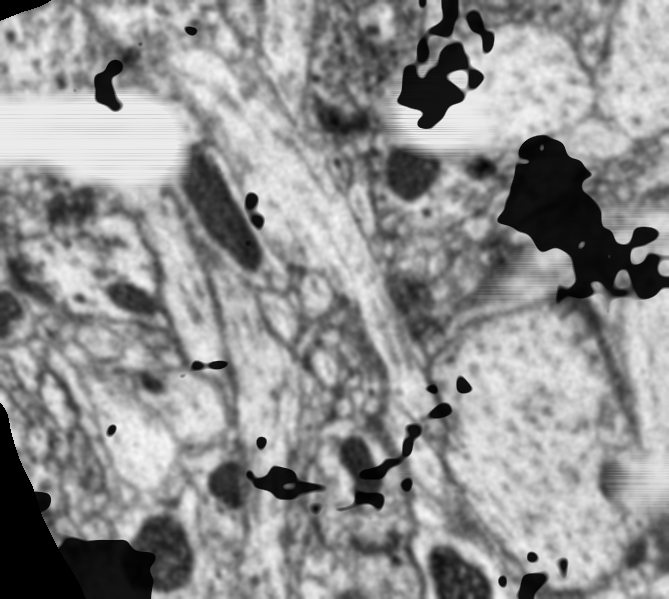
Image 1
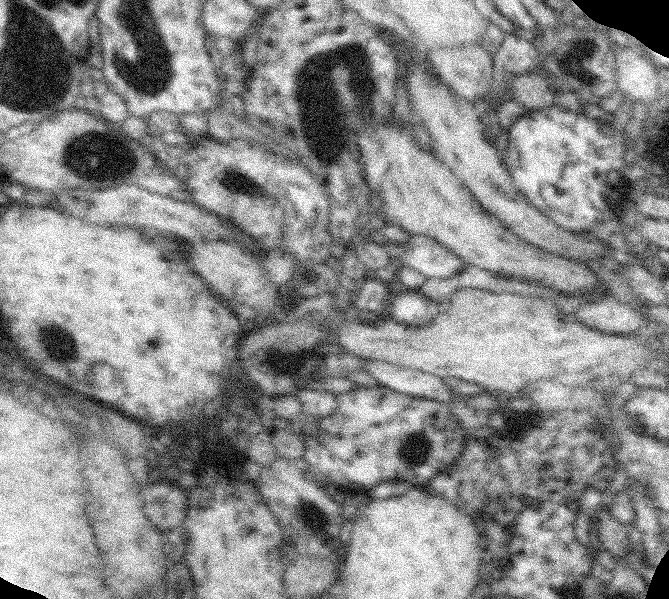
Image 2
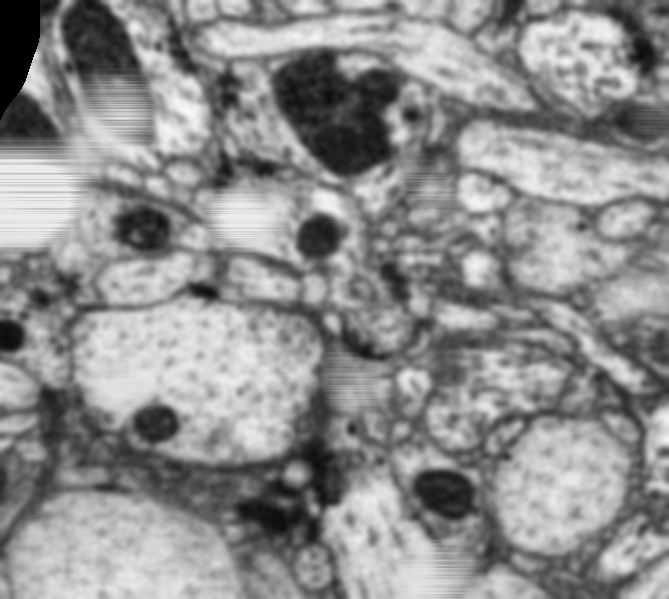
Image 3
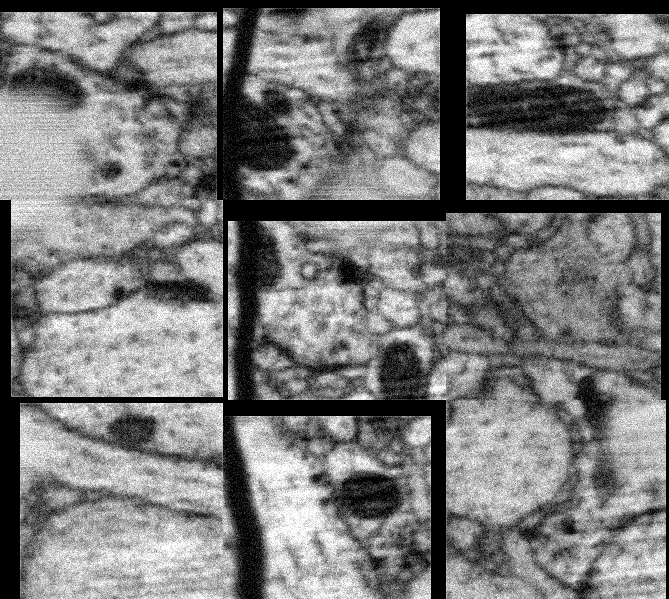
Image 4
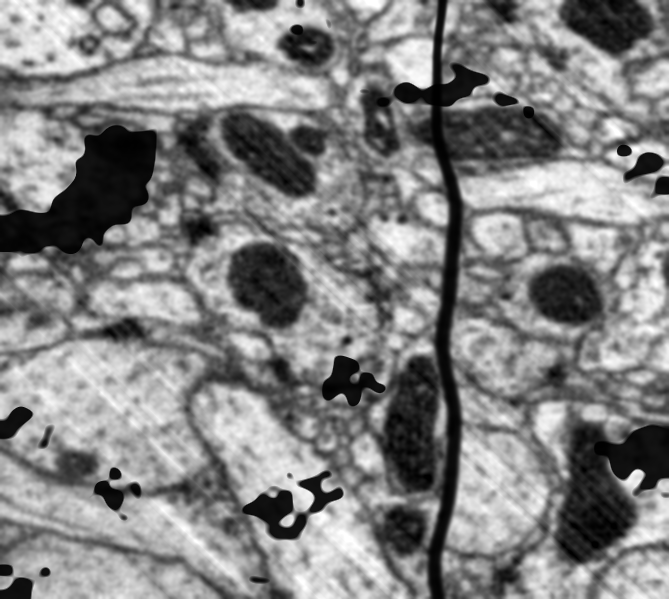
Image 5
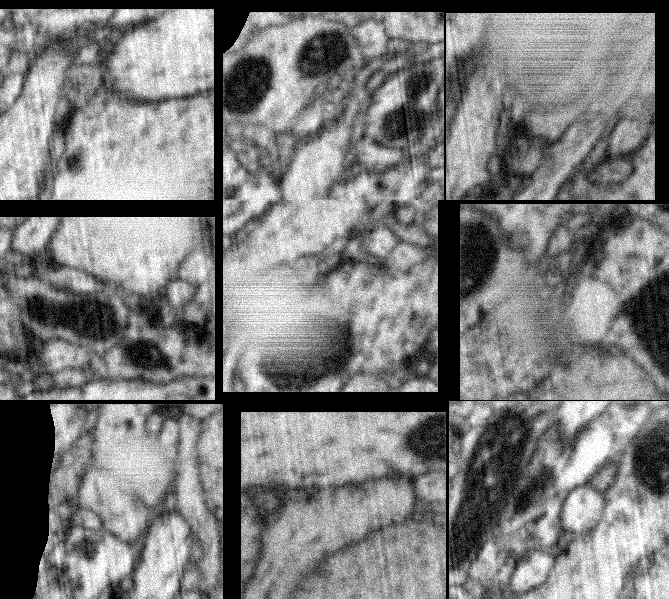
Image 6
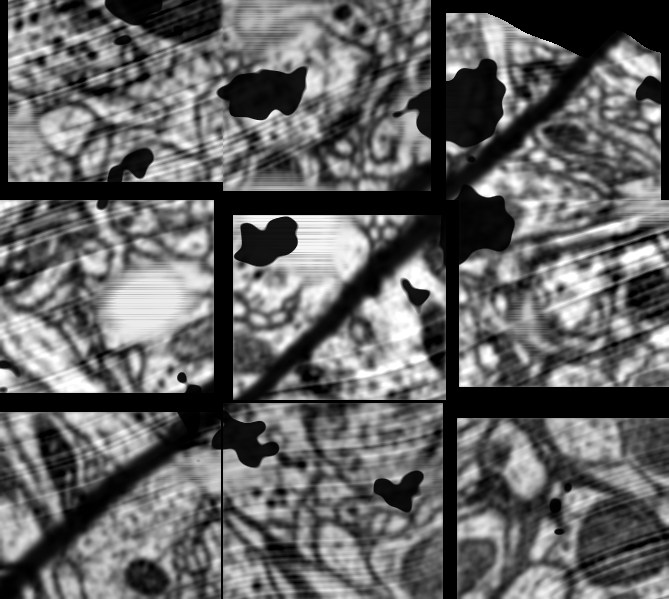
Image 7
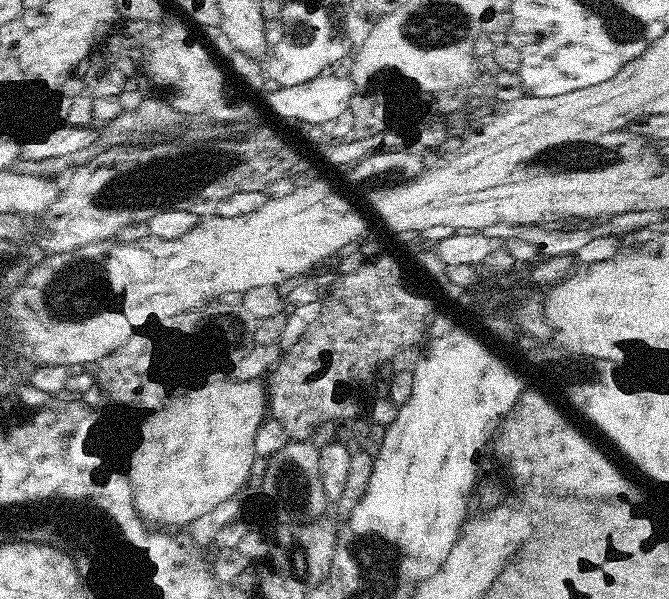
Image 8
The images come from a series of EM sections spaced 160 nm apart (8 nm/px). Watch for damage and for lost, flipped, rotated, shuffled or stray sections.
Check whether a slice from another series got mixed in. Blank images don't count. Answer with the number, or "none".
7

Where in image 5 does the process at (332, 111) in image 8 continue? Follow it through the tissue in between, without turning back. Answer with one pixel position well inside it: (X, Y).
(420, 64)

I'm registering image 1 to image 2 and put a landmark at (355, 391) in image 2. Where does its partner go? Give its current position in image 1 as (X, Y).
(401, 245)

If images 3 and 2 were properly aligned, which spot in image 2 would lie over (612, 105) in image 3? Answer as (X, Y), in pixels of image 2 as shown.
(573, 219)

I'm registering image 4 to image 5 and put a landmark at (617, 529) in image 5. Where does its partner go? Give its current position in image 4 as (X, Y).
(633, 489)

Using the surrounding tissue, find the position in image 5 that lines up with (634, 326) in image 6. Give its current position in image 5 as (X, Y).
(576, 482)

